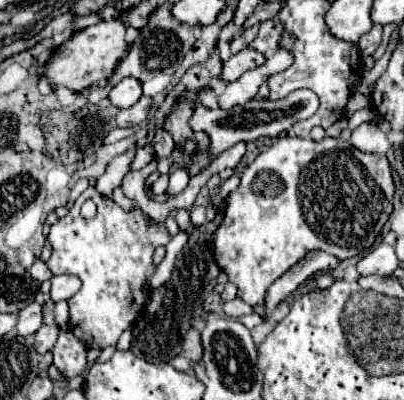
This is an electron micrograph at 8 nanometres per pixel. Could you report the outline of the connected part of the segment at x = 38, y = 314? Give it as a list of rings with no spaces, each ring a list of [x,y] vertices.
[[[30,303],[26,309],[18,313],[18,333],[22,337],[34,335],[42,327],[42,305],[40,303]]]

